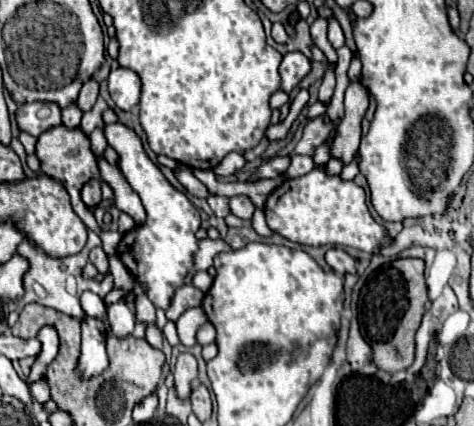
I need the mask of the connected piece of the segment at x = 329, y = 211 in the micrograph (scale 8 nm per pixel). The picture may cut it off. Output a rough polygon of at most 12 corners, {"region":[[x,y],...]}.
{"region":[[314,167],[264,205],[300,245],[392,245],[366,191]]}

